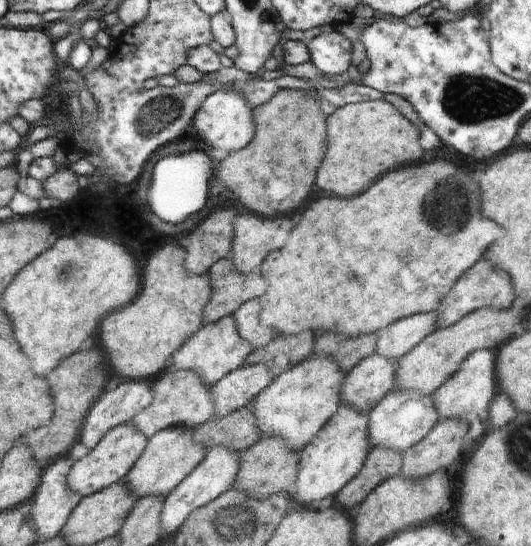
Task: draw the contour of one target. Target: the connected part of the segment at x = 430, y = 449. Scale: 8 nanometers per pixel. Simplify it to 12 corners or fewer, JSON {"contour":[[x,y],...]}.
{"contour":[[441,418],[403,451],[401,473],[422,478],[450,467],[468,425]]}

